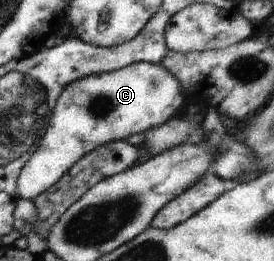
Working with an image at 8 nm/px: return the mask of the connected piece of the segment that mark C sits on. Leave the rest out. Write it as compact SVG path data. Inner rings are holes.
M133 63L109 73L97 73L79 79L63 88L53 106L49 125L42 134L36 152L23 165L17 178L17 195L20 199L33 201L46 189L53 187L79 159L91 153L99 145L123 141L129 135L145 133L149 129L161 127L178 110L187 105L182 93L181 83L163 69L162 65L152 63ZM75 93L89 95L89 107L77 105L73 101Z

